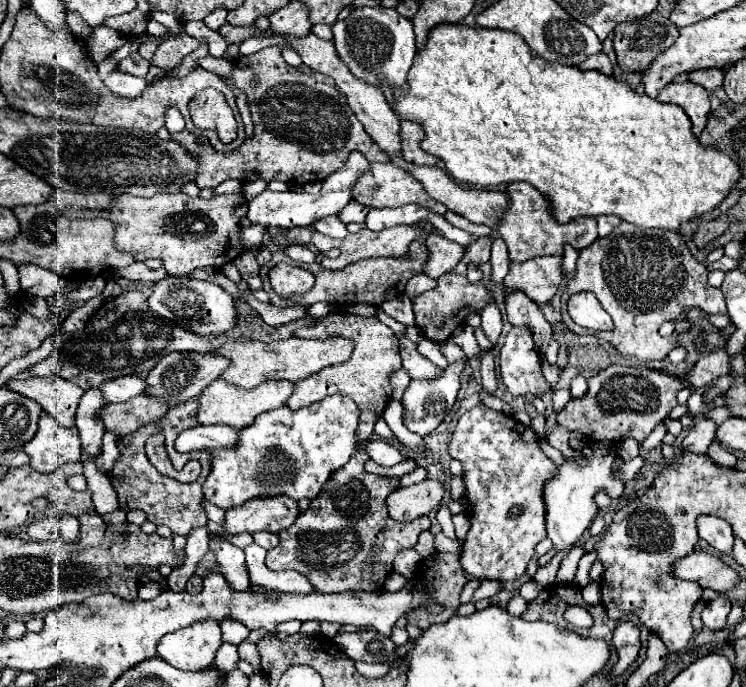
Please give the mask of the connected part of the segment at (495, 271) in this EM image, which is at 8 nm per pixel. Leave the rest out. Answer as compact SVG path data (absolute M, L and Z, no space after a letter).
M496 236L492 244L494 246L491 248L491 278L494 282L500 282L500 280L504 280L504 276L508 274L508 268L510 268L508 248L500 236Z

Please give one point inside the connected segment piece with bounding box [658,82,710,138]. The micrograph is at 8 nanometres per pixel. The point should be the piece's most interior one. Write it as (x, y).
(694, 100)

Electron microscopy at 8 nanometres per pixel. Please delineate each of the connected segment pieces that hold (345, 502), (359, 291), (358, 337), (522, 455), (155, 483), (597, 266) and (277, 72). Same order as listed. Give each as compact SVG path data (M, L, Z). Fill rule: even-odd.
M356 446L356 454L350 458L350 462L332 474L332 480L324 484L324 490L310 502L306 512L300 512L296 522L282 530L280 544L272 550L268 550L266 566L270 570L296 570L304 574L312 586L318 592L324 594L336 594L336 592L376 592L382 588L384 580L392 572L392 562L396 554L402 548L412 548L418 542L418 536L422 530L430 528L430 518L420 516L412 522L396 522L388 516L386 498L400 488L400 478L380 478L374 474L368 474L364 470L364 464L370 460L370 456L364 452L362 446Z
M418 222L416 226L420 226L422 232L420 232L418 238L412 240L412 244L410 244L410 260L400 262L400 260L392 260L392 258L370 258L370 260L366 260L366 262L350 264L348 268L344 268L344 270L340 270L340 272L326 270L326 268L322 268L320 264L314 262L314 264L306 265L306 268L312 270L312 274L316 276L316 284L314 284L312 292L308 292L308 294L304 294L304 296L294 296L294 298L289 299L282 299L274 292L268 276L270 267L264 265L262 266L262 270L260 270L260 274L262 274L263 290L269 295L270 302L280 307L288 307L295 304L310 306L310 304L314 304L314 302L328 302L328 304L338 304L338 306L340 306L340 304L356 304L356 302L360 302L360 304L380 306L380 304L386 302L386 300L394 300L394 298L402 296L406 282L408 282L412 276L424 272L424 264L426 264L426 260L428 260L428 248L426 248L424 240L426 240L426 236L430 234L430 230L434 230L434 226L428 224L428 222Z
M328 314L324 318L318 318L314 326L304 326L294 332L298 338L314 338L314 340L324 340L328 336L342 336L354 342L354 352L352 358L344 364L336 364L330 368L320 370L318 374L300 380L296 384L294 396L288 400L290 408L302 408L312 402L318 402L330 394L346 394L350 396L358 408L360 408L360 422L356 430L356 438L360 442L368 440L370 434L374 432L374 422L376 418L382 416L384 404L392 398L392 386L388 378L402 368L400 362L400 352L398 352L398 340L394 332L382 324L376 316L354 316L354 314Z
M480 404L460 416L448 450L464 464L466 498L472 504L472 528L460 552L462 568L478 576L484 566L528 566L536 544L546 538L540 484L556 468L540 450L536 434L512 416Z
M166 420L162 424L146 424L146 426L138 428L134 434L116 438L116 446L120 450L120 456L116 458L114 468L110 470L110 482L118 494L118 504L124 512L142 510L148 516L148 520L154 522L156 526L170 526L170 530L174 534L188 536L192 528L202 526L202 512L204 512L204 508L202 508L202 484L212 470L212 458L210 458L210 454L204 454L204 470L198 476L198 480L194 480L190 484L182 484L174 478L160 474L152 466L152 462L148 460L148 456L144 452L144 444L146 444L148 436L156 434L158 430L166 432Z
M622 222L620 226L614 228L610 236L598 238L594 244L580 250L576 274L572 276L572 280L568 280L566 294L562 294L561 297L562 318L568 316L566 312L568 298L584 290L590 290L596 294L598 302L612 316L612 322L614 322L614 330L594 332L594 336L610 342L620 354L626 354L638 360L664 360L666 358L664 356L666 344L662 344L662 336L658 334L658 328L664 322L680 316L686 308L700 308L708 314L726 314L726 302L724 302L722 290L712 288L708 284L706 266L690 254L686 242L682 240L678 232L662 230L662 228L646 230L646 228L636 228L634 224L628 224L628 222Z
M278 46L264 48L254 56L244 56L234 64L234 84L248 94L248 106L254 120L254 138L234 152L216 152L210 144L197 144L197 138L187 130L172 134L198 162L198 188L216 188L220 182L234 178L240 182L254 182L258 178L294 182L298 186L308 182L322 182L332 172L344 168L346 158L356 144L352 144L352 128L364 128L350 110L346 96L328 82L330 78L308 68L290 66L284 62Z

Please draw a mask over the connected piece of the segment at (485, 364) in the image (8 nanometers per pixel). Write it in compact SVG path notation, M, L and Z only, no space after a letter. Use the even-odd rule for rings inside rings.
M486 350L482 354L480 374L482 374L482 386L486 388L488 394L492 394L496 390L496 370L494 370L494 354L492 354L492 350Z

